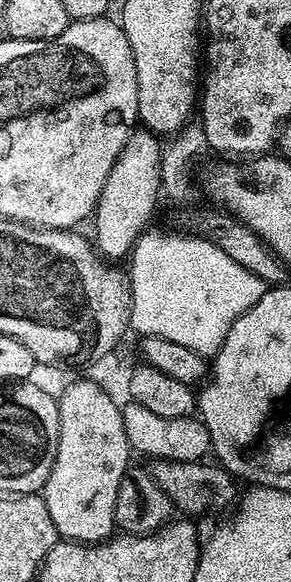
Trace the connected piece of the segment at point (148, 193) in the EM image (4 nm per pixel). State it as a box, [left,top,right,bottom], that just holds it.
[94,128,162,259]

